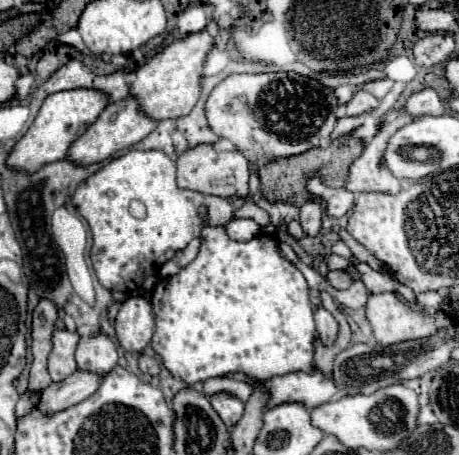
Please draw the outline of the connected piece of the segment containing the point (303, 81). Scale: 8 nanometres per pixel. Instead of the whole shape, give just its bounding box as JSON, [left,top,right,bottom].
[207,71,337,161]

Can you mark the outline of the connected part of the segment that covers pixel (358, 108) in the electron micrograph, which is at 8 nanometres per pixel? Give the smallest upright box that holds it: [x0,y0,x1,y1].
[347,89,379,115]

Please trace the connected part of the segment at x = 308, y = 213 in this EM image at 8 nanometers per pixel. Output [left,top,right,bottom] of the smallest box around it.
[301,199,323,237]

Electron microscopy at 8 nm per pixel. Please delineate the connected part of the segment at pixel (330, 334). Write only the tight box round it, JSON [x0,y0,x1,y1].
[315,307,337,345]

